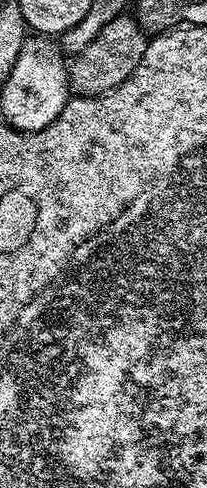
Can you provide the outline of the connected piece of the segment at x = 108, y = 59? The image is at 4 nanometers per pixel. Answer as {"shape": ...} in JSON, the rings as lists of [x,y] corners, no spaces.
{"shape":[[[120,16],[109,20],[97,36],[93,36],[93,41],[89,43],[89,48],[85,52],[74,55],[69,62],[69,90],[72,95],[85,98],[95,98],[99,94],[108,94],[111,90],[116,90],[119,85],[126,80],[141,64],[141,56],[145,56],[145,48],[149,41],[149,35],[134,17]]]}

